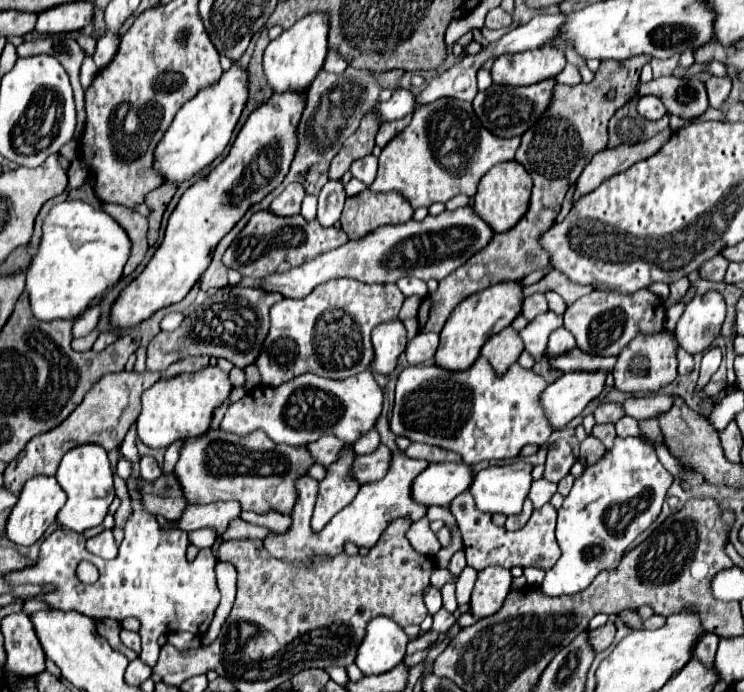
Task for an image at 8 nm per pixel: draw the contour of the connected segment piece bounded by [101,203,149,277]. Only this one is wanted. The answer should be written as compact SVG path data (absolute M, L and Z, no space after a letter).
M101 203L101 205L103 205L103 211L109 213L127 231L127 235L133 241L131 257L129 257L129 261L125 265L125 273L123 273L123 277L127 277L139 267L139 263L145 259L145 253L149 249L149 245L147 245L147 219L141 217L137 211L131 211L123 205L111 205L111 203L109 205Z

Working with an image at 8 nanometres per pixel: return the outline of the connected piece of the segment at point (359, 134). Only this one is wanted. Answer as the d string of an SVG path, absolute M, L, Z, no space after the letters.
M373 111L367 113L367 117L359 125L359 129L343 143L341 151L335 155L331 169L329 169L329 179L341 179L353 161L357 161L363 155L369 155L373 151L379 123L375 123L375 119L371 119L371 115L373 115Z

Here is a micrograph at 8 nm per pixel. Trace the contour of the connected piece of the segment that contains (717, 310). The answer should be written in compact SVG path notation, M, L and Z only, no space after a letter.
M709 291L705 295L695 295L675 327L675 337L679 347L687 353L697 355L711 347L711 343L721 333L725 319L725 301L721 293Z

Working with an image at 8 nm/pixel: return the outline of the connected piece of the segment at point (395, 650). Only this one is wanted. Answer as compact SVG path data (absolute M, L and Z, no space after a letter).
M375 617L365 627L365 637L357 649L355 665L363 675L387 673L403 661L407 641L409 637L395 621Z

